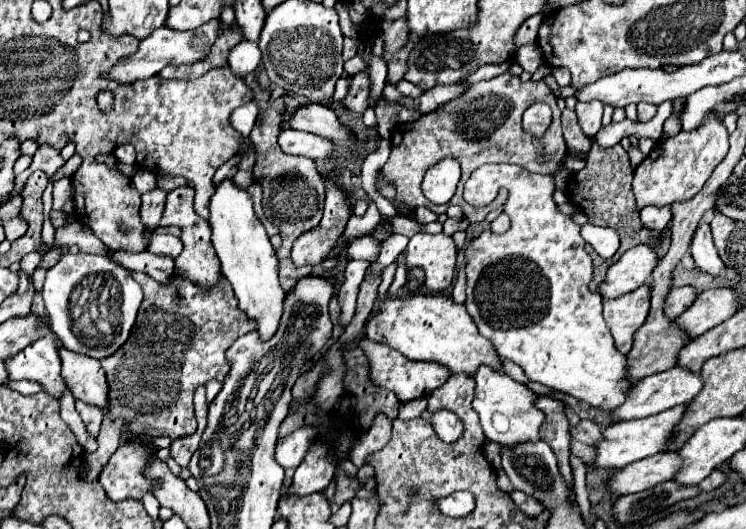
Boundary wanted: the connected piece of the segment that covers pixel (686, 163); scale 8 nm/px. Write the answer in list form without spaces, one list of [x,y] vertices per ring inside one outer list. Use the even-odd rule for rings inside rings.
[[[711,111],[697,129],[681,131],[675,137],[659,139],[653,151],[635,169],[633,193],[639,209],[643,209],[645,205],[671,205],[695,197],[705,181],[711,177],[713,169],[725,159],[729,149],[727,137],[729,133],[723,125],[723,119],[719,119],[717,113]]]

